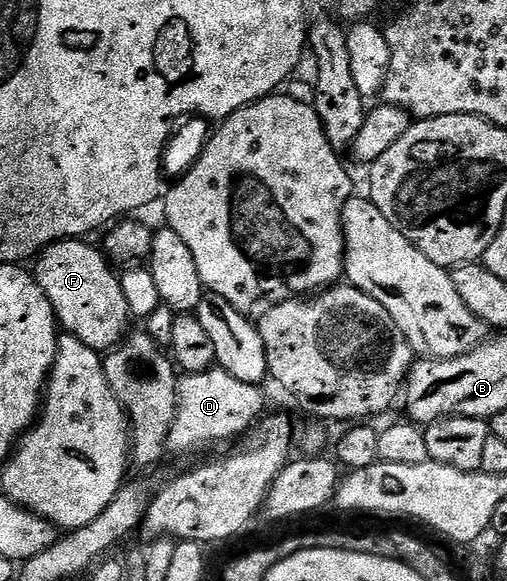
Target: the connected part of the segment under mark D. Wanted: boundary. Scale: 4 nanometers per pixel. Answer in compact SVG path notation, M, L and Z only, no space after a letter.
M216 366L207 372L182 375L177 381L177 413L169 431L168 451L197 452L220 440L244 437L266 411L261 391L258 385L239 382L239 378L231 378L231 374Z

